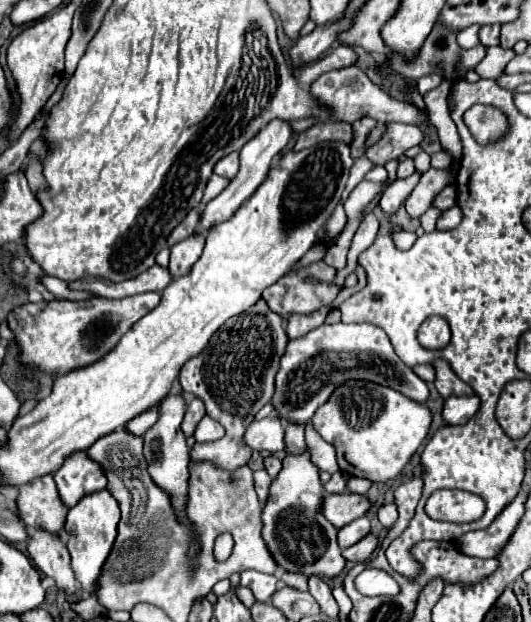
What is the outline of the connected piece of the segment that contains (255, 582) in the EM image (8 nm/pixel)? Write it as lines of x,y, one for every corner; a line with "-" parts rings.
244,571
240,575
240,579
242,579
240,585
250,587
256,601
262,601
262,603
270,603
270,597
278,587
276,575
266,575
266,573
258,573
258,571

